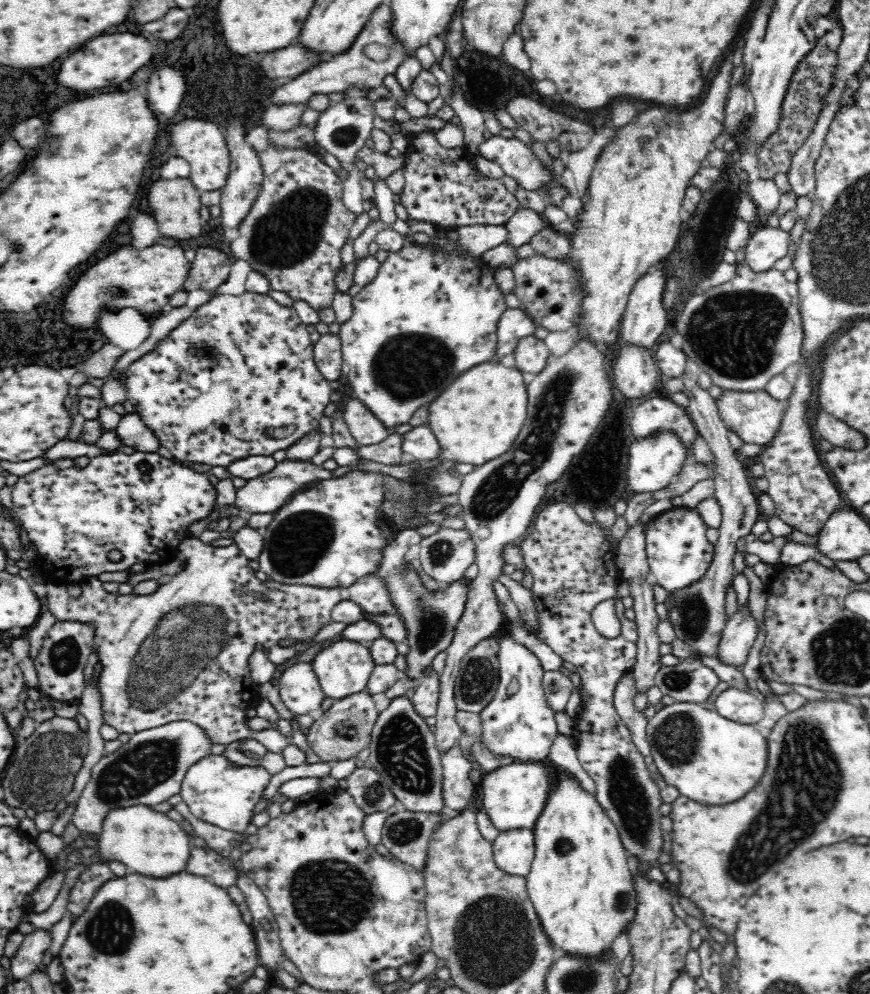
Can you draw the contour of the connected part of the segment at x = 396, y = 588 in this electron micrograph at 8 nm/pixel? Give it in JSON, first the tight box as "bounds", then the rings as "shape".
{"bounds":[374,529,470,682],"shape":[[[400,529],[394,542],[386,546],[382,566],[374,573],[382,576],[383,580],[387,580],[393,602],[399,609],[399,614],[401,614],[400,619],[408,627],[409,634],[406,644],[410,646],[411,652],[406,659],[411,670],[404,675],[410,677],[414,682],[419,682],[423,678],[419,671],[420,668],[426,666],[426,664],[431,664],[431,660],[438,652],[444,651],[450,646],[450,642],[454,638],[455,626],[460,622],[464,606],[466,606],[466,595],[470,590],[470,586],[464,588],[462,580],[460,580],[451,584],[449,592],[444,595],[442,593],[436,595],[426,593],[417,572],[414,570],[408,573],[403,566],[404,554],[412,548],[412,545],[418,544],[422,539],[416,529]]]}

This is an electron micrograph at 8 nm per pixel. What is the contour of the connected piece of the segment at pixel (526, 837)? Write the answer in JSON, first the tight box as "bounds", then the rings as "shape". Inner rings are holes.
{"bounds":[493,830,535,877],"shape":[[[532,830],[500,832],[493,842],[493,858],[498,868],[516,877],[526,877],[535,858]]]}

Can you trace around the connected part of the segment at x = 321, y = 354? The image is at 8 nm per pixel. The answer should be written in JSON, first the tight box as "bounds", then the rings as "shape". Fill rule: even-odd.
{"bounds":[314,334,342,381],"shape":[[[323,334],[314,344],[314,360],[322,375],[328,381],[338,381],[342,370],[342,347],[337,334]]]}

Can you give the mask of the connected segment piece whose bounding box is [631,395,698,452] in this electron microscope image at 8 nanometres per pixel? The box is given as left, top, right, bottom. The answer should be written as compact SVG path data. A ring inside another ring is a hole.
M662 395L634 405L634 418L631 424L635 439L651 435L663 428L672 429L682 437L688 452L691 442L698 436L687 409L678 407L669 397Z

